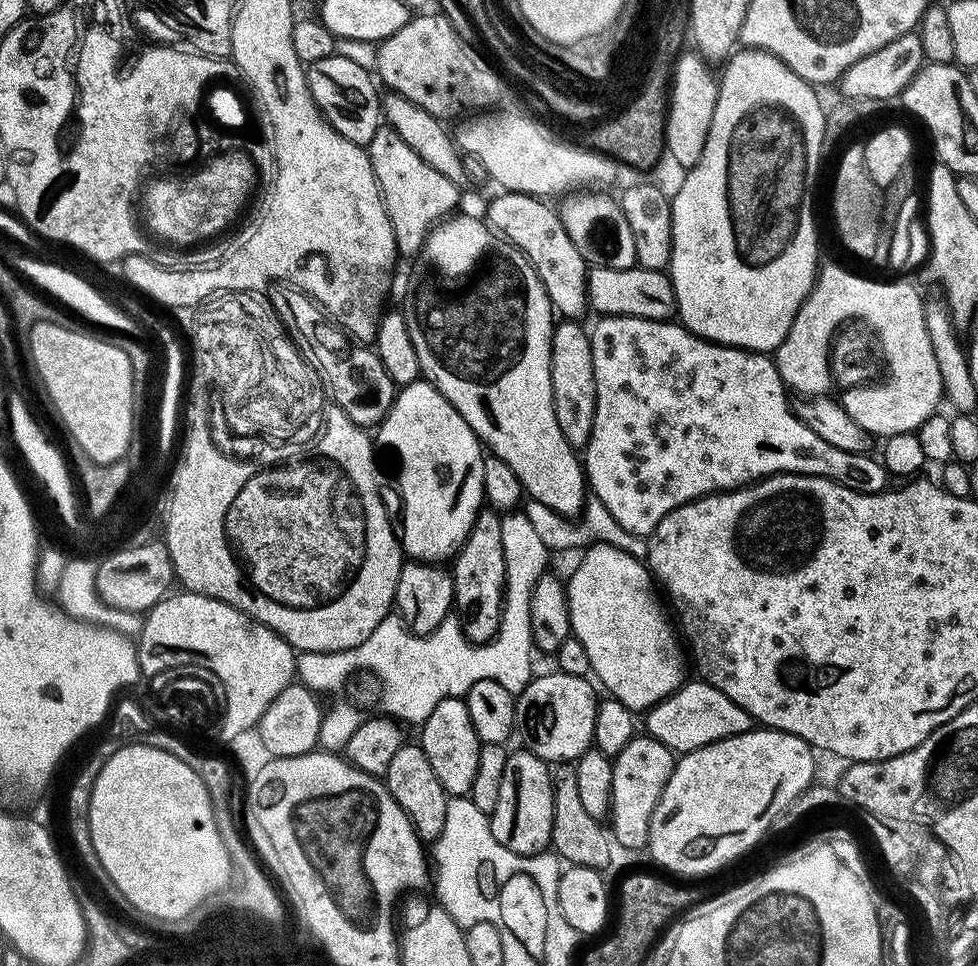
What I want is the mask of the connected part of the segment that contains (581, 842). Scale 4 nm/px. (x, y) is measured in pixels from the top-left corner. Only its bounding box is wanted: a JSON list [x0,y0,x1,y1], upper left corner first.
[550,763,614,870]

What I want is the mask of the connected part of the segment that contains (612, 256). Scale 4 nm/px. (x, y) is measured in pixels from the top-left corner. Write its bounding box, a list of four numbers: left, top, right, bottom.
[558,190,637,270]

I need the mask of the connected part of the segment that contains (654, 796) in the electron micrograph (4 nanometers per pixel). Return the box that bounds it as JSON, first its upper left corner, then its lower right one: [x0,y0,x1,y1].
[610,734,674,849]

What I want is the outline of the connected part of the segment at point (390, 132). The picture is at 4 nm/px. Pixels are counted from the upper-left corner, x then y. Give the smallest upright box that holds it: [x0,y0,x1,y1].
[366,126,461,257]

